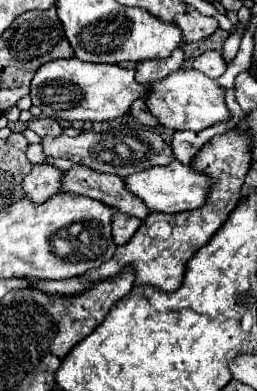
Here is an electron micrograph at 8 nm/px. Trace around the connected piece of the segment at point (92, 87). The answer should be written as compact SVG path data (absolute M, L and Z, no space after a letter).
M78 58L54 60L40 66L32 80L32 104L42 110L44 116L68 120L68 122L106 122L130 114L134 100L146 100L152 94L150 82L138 82L134 68L122 68L118 64L92 64Z

